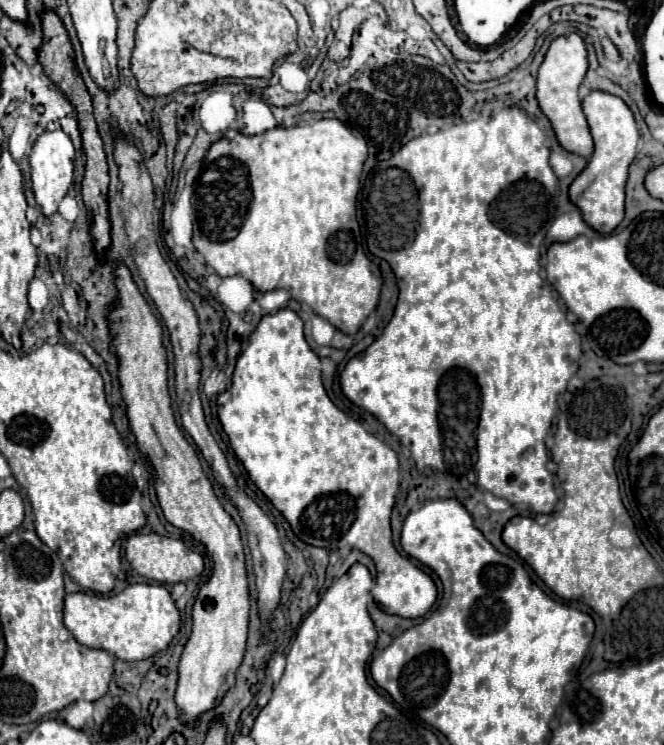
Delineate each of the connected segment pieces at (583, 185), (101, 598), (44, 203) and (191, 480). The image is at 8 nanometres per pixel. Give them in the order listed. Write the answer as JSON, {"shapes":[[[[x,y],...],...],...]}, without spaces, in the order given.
{"shapes":[[[[591,91],[583,99],[583,113],[589,123],[595,149],[591,159],[587,161],[587,167],[573,179],[569,187],[569,199],[579,207],[583,221],[597,233],[605,235],[611,233],[623,219],[627,169],[637,153],[639,131],[631,109],[619,97],[603,91]]],[[[135,583],[117,595],[69,593],[63,613],[65,627],[81,645],[105,649],[121,661],[143,661],[165,649],[179,633],[179,611],[165,585],[159,583]]],[[[61,129],[57,131],[45,131],[37,143],[33,145],[33,153],[29,155],[31,165],[31,189],[35,193],[35,201],[41,207],[43,215],[53,215],[57,211],[59,201],[65,197],[71,179],[73,179],[75,149],[71,145],[69,135],[65,135]]],[[[125,263],[113,269],[117,299],[109,305],[107,323],[111,337],[111,353],[117,357],[117,375],[121,397],[127,405],[127,417],[137,445],[147,455],[155,471],[155,493],[165,519],[191,533],[207,547],[213,559],[213,575],[199,589],[193,603],[193,627],[179,661],[179,685],[175,701],[181,707],[181,719],[195,725],[199,715],[211,709],[225,691],[235,683],[235,671],[241,665],[247,641],[249,621],[249,585],[245,571],[245,553],[239,529],[231,515],[217,499],[195,449],[185,441],[175,423],[171,397],[167,389],[167,353],[163,347],[163,331],[151,307],[137,289]]]]}

